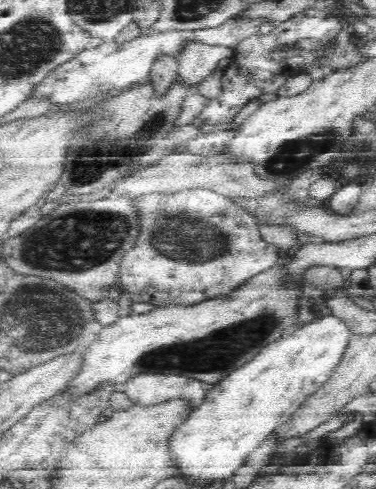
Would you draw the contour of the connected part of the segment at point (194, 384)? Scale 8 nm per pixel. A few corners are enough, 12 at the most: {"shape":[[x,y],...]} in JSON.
{"shape":[[176,373],[132,374],[122,390],[134,405],[182,397],[196,407],[199,381]]}

